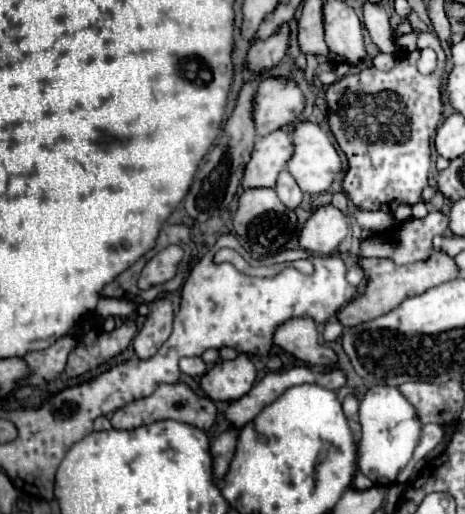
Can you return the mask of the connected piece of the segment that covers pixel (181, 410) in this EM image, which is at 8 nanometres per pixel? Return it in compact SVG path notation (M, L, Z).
M178 382L178 384L172 384L172 386L158 386L152 396L136 400L136 402L116 410L114 416L112 416L112 426L118 428L118 430L132 430L132 428L152 424L152 422L158 422L158 420L176 420L176 422L192 424L200 430L208 430L216 420L216 406L210 398L198 396L186 384Z

